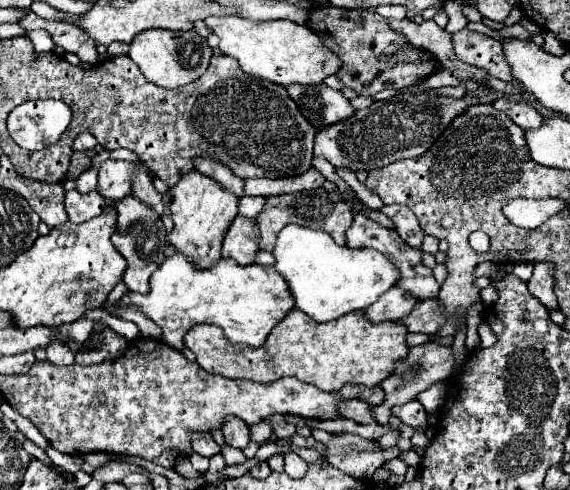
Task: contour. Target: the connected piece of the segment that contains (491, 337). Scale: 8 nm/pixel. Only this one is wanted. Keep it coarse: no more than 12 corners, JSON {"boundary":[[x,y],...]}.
{"boundary":[[481,322],[478,326],[480,348],[496,342],[490,325]]}

